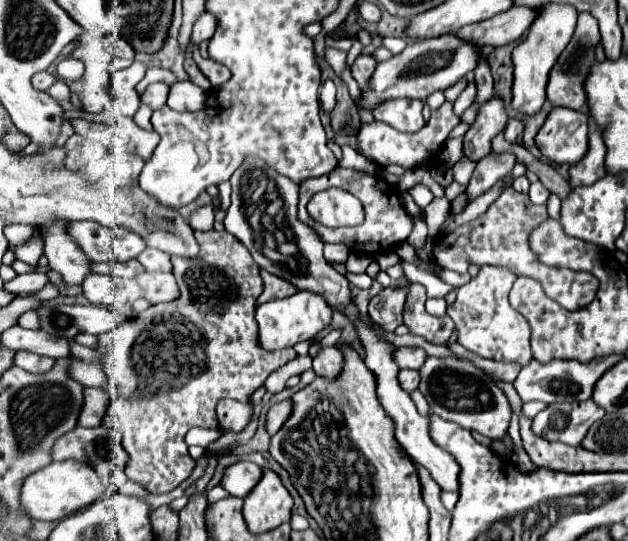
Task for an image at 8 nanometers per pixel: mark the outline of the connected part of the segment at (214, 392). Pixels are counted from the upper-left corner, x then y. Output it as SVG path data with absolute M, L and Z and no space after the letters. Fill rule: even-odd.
M196 230L194 236L200 244L200 254L192 260L172 256L172 272L142 272L136 276L138 284L130 278L118 278L114 274L88 274L88 278L82 282L84 298L96 306L116 308L134 304L138 298L142 298L142 290L144 298L154 304L148 310L134 314L130 320L122 320L120 326L112 328L110 332L98 336L96 346L96 350L102 352L102 362L110 380L108 392L112 394L112 406L104 416L104 424L122 434L122 446L128 454L126 476L134 482L140 482L150 494L168 494L192 474L196 460L190 456L184 436L194 426L218 426L216 404L220 398L248 402L250 394L264 386L264 380L274 370L296 358L294 348L274 352L260 350L254 310L256 300L264 290L264 282L260 278L260 268L252 260L250 252L230 232ZM126 386L128 396L118 396L118 392Z

